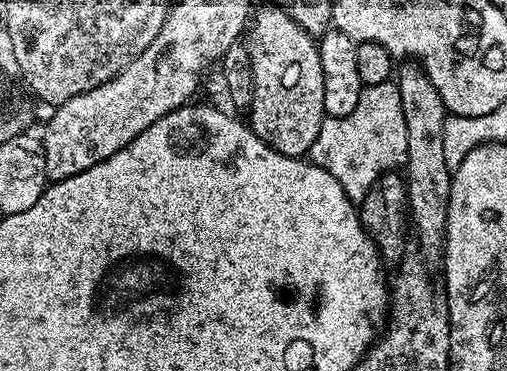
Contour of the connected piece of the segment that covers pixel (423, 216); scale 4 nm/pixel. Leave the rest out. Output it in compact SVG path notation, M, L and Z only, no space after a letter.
M405 62L396 69L395 83L407 122L408 158L405 163L405 183L411 224L422 252L431 260L442 257L445 248L447 206L450 205L451 165L446 160L445 121L447 109L439 90L427 78L425 69L416 62Z

